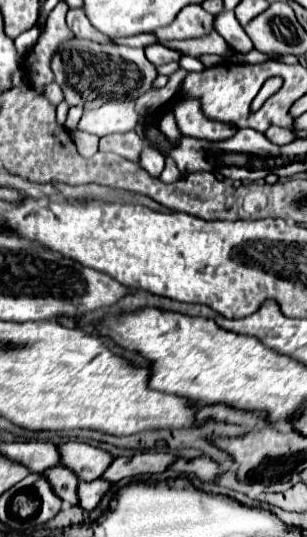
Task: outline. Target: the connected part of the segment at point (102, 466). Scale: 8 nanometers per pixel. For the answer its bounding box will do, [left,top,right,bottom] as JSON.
[57,442,113,482]

